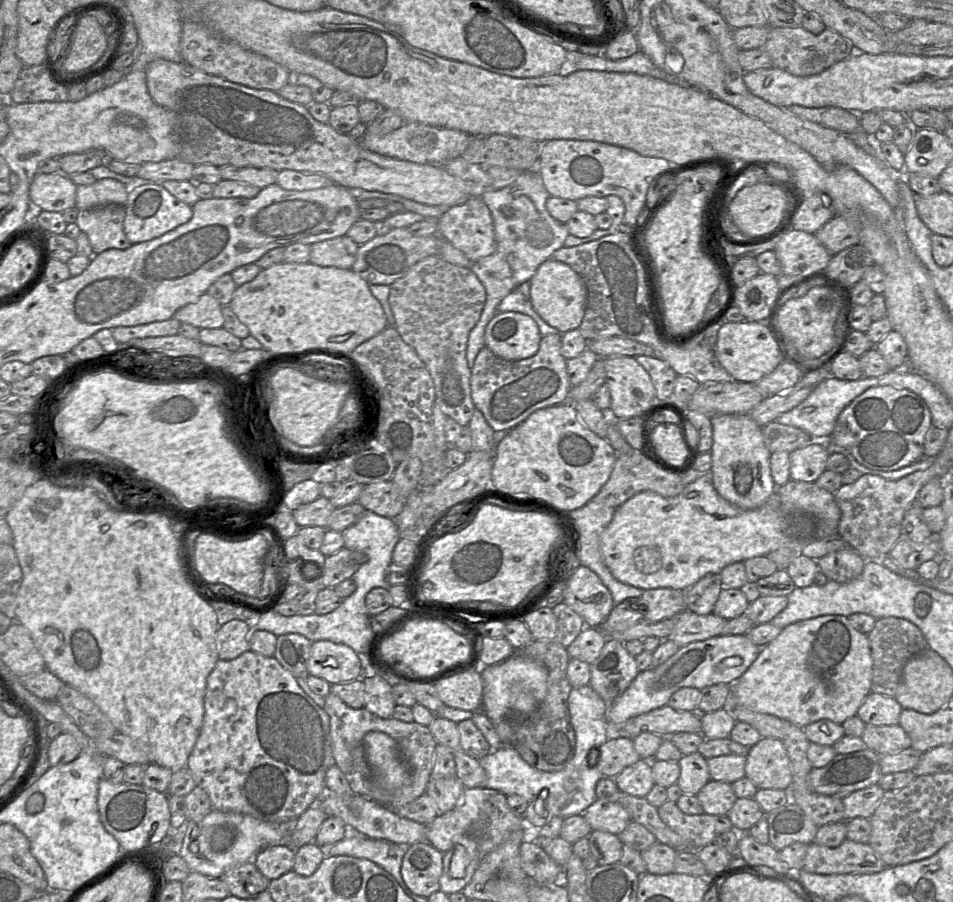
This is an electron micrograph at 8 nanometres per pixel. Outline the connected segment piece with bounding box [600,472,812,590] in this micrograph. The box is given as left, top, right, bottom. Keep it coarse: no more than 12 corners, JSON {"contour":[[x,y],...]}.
{"contour":[[709,472],[616,508],[600,536],[618,581],[685,590],[811,541],[776,493],[742,509]]}

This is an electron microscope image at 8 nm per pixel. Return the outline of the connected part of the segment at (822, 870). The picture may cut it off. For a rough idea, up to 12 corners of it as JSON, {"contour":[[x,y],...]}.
{"contour":[[869,843],[809,844],[802,870],[873,874],[886,867]]}

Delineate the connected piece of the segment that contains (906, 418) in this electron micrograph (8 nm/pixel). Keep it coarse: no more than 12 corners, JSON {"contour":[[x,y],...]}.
{"contour":[[873,386],[830,436],[869,469],[924,457],[931,425],[917,394]]}

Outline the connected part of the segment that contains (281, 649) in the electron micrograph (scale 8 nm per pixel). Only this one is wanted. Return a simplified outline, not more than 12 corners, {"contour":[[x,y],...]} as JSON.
{"contour":[[277,636],[274,657],[295,677],[307,678],[312,641]]}

